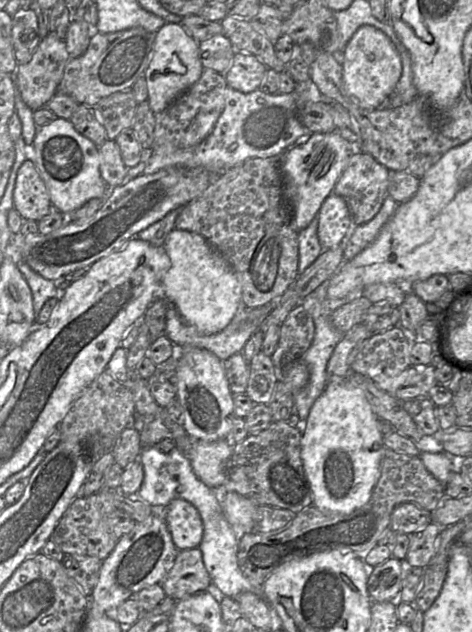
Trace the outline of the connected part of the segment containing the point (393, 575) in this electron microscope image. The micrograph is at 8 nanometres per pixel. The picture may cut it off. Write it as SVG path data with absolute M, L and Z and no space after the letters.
M391 557L375 566L367 580L367 591L373 602L397 599L405 576L406 561Z

